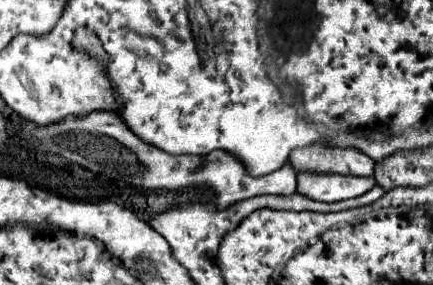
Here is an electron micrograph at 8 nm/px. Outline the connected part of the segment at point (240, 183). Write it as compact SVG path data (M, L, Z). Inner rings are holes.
M91 111L85 117L69 115L61 123L37 125L23 121L17 129L17 139L27 151L59 155L67 161L79 163L93 173L111 173L123 179L127 185L139 185L145 189L185 189L195 185L207 185L215 191L215 203L219 209L233 205L235 201L257 195L287 195L295 193L295 169L283 165L271 175L251 177L245 165L227 151L211 151L209 155L171 155L155 145L141 141L115 111ZM259 179L259 183L255 183Z

